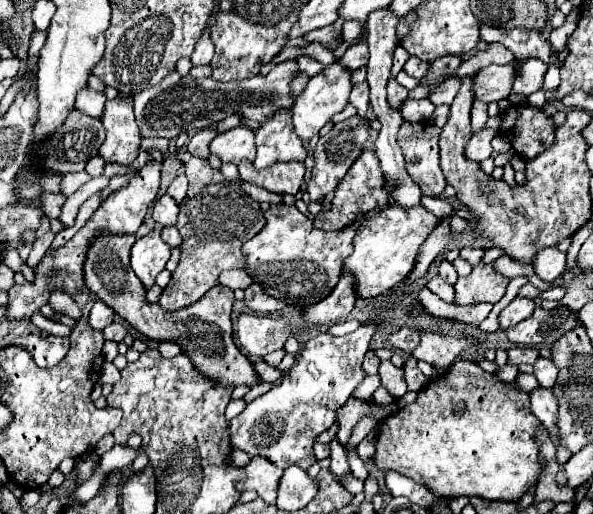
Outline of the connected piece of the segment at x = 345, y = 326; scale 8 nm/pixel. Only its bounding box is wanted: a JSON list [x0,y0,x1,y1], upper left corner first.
[329,321,359,335]

